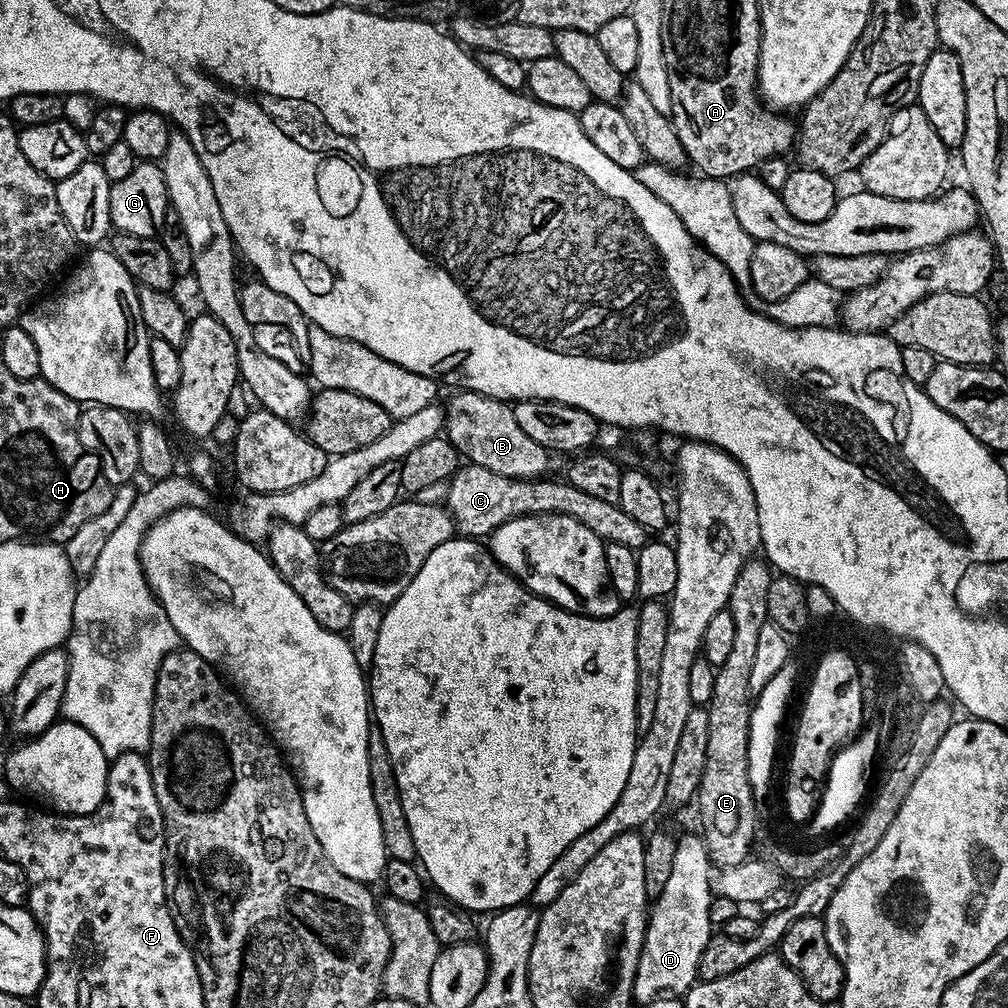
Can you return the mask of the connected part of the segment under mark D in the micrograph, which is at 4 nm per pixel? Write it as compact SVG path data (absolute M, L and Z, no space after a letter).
M703 835L680 836L676 841L670 878L667 879L662 892L650 904L648 926L644 929L644 949L640 952L632 983L632 999L637 1005L648 1006L653 1000L659 1000L669 994L683 994L697 983L702 950L706 950L706 942L714 935L714 925L710 920L710 904L713 897L714 865L708 859L708 848L704 844Z

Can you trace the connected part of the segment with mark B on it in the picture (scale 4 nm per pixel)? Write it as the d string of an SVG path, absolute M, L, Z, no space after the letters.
M456 390L451 393L448 404L444 408L444 432L446 439L456 447L457 452L467 463L486 466L486 470L494 470L494 474L506 474L510 478L535 480L543 477L548 468L550 453L548 449L538 446L534 438L530 438L518 426L514 419L514 407L507 400L495 400L493 396L483 396L477 392Z

